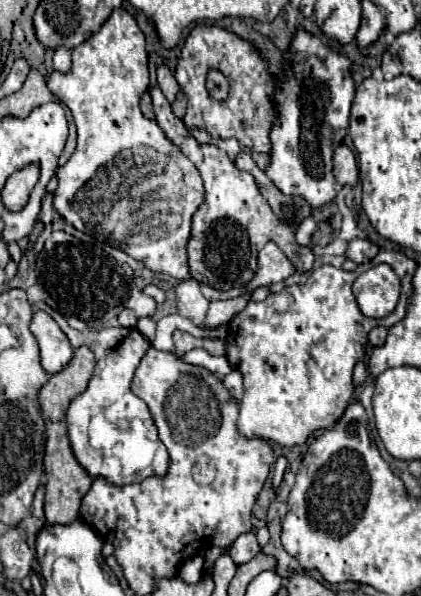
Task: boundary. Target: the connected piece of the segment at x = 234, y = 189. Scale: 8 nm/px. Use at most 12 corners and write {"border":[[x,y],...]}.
{"border":[[151,87],[159,127],[197,165],[205,201],[187,243],[191,277],[245,287],[277,243],[313,267],[251,173],[199,143]]}

